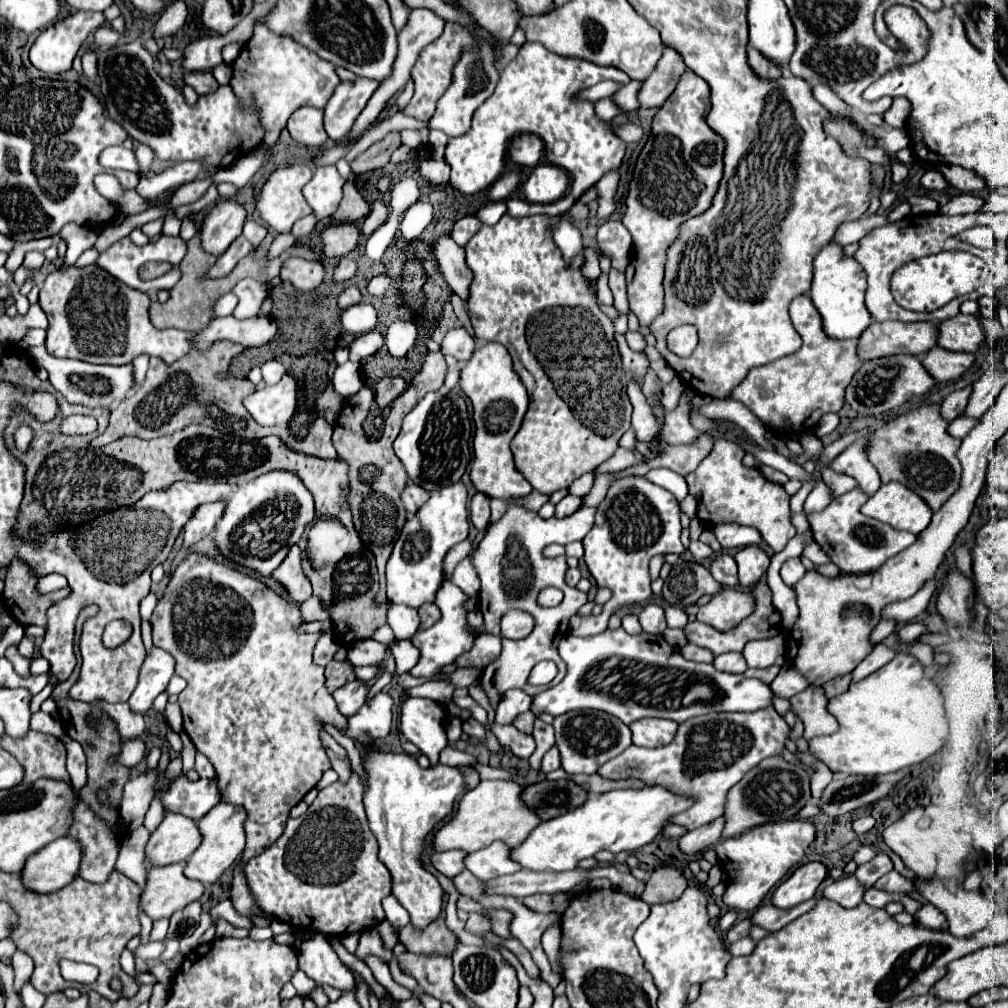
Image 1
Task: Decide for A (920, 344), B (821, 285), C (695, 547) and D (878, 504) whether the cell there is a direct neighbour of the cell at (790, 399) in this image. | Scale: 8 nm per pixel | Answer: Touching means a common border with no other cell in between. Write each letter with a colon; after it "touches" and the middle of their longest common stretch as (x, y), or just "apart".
A: touches (858, 351)
B: touches (821, 326)
C: apart
D: apart

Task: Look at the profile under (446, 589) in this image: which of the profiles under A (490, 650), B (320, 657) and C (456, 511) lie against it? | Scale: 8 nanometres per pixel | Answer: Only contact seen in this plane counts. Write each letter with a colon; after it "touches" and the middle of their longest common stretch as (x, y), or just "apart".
A: touches (468, 649)
B: apart
C: touches (436, 591)

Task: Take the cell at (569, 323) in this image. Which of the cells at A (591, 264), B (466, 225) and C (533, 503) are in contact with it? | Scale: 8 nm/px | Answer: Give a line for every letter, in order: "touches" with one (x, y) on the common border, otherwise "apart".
A: touches (582, 266)
B: touches (471, 237)
C: touches (540, 493)

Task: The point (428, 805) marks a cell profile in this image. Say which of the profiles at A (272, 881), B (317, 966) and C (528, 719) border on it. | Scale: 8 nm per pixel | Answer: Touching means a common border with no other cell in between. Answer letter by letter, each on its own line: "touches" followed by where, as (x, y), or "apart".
A: touches (375, 839)
B: apart
C: apart

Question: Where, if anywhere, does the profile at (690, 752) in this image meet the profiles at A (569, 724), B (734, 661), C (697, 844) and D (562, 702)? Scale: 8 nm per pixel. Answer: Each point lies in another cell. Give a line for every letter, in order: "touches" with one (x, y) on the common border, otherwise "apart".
A: touches (614, 757)
B: apart
C: touches (705, 824)
D: touches (728, 712)

